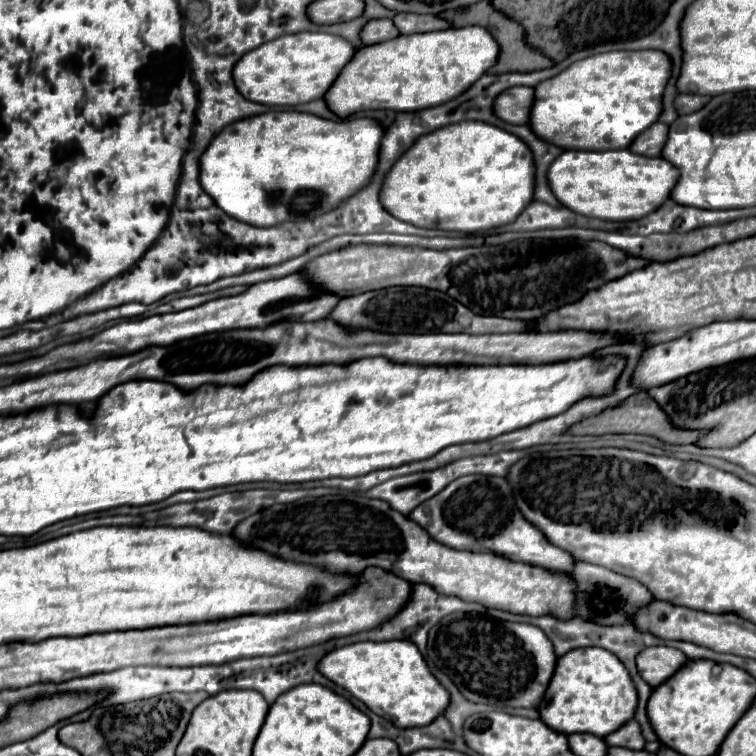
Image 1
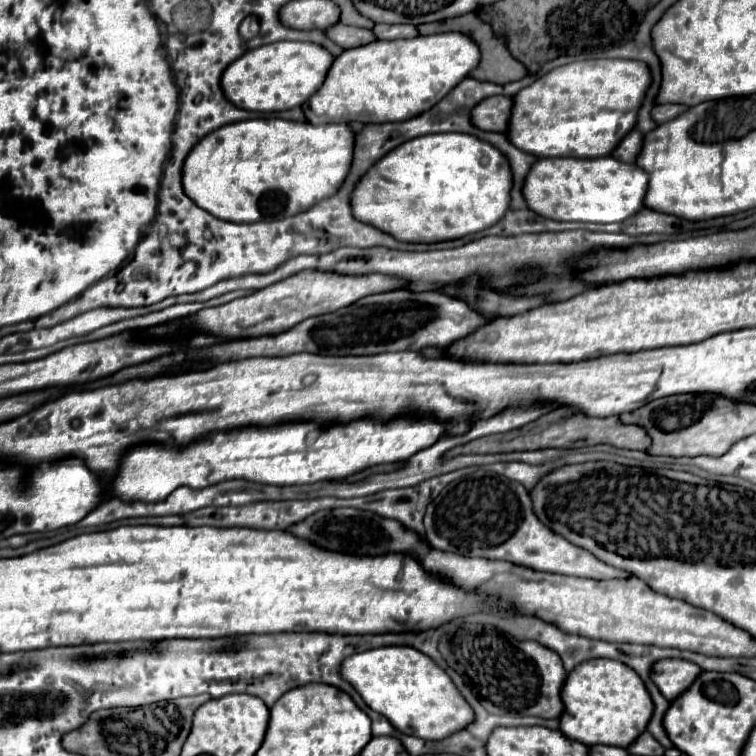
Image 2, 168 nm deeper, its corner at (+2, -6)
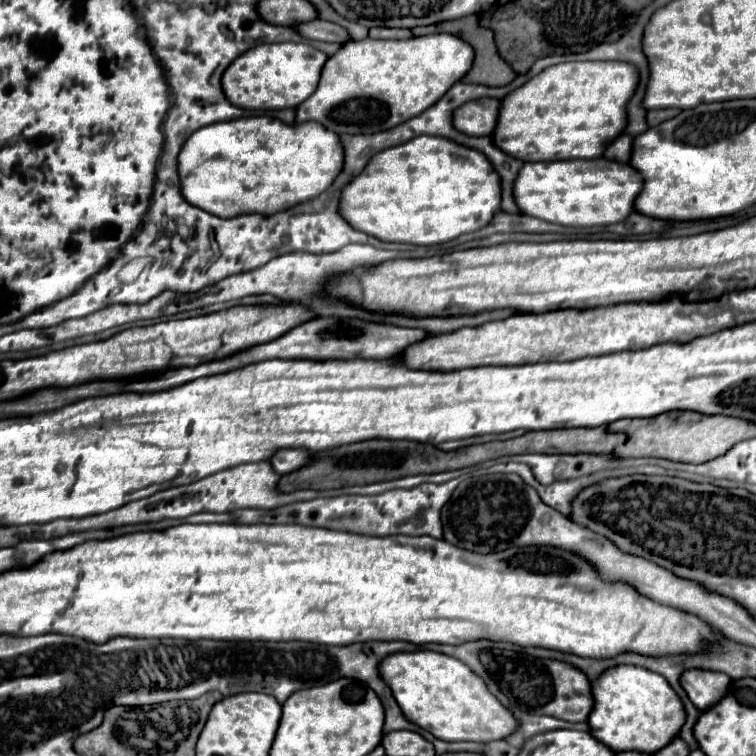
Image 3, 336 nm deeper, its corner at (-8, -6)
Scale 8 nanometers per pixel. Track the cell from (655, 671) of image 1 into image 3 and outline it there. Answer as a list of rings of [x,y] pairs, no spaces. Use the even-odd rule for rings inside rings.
[[[692,668],[680,676],[680,684],[686,690],[688,698],[692,700],[692,704],[698,710],[706,710],[724,696],[730,678],[724,672]]]

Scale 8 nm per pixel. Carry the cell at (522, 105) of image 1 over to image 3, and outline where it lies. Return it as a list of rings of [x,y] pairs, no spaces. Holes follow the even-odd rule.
[[[480,98],[466,102],[454,114],[456,128],[470,136],[492,136],[498,124],[502,102],[498,98]]]

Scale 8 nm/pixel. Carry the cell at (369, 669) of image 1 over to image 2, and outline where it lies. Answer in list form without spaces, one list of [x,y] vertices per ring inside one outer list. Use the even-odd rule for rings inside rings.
[[[380,646],[354,654],[344,660],[342,676],[360,692],[360,696],[372,710],[384,714],[404,734],[412,734],[422,740],[444,740],[474,722],[474,710],[460,694],[452,678],[430,656],[412,646]]]

